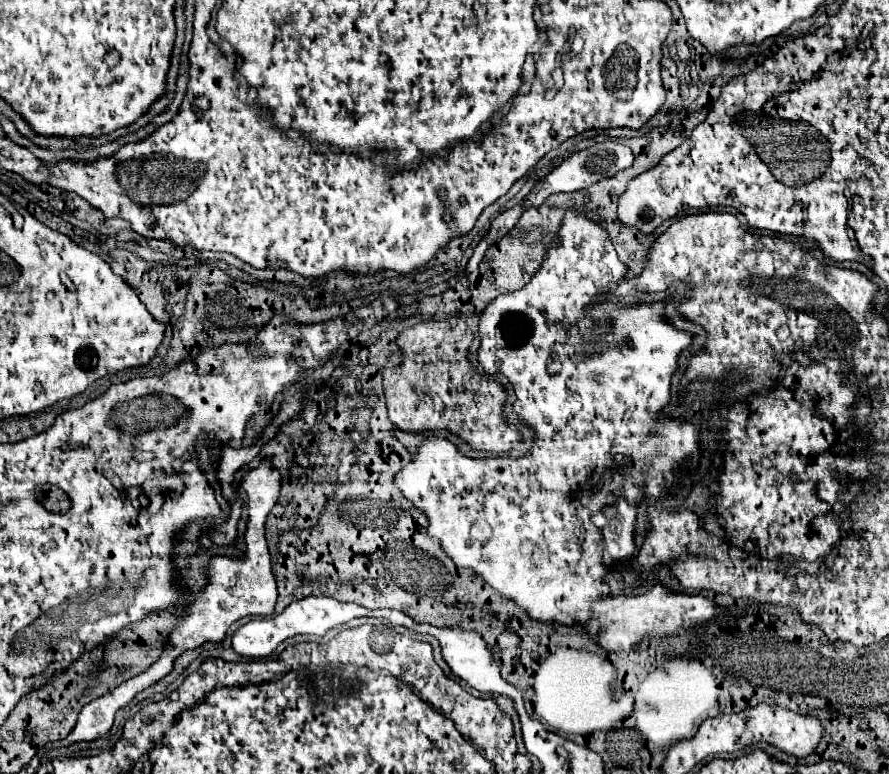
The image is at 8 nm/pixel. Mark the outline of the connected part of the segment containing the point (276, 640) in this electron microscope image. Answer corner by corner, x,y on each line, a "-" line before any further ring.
307,596
303,600
291,602
277,616
271,616
265,620
251,620
251,622
243,624
233,634
233,648
235,648
235,652
239,652
241,656
247,656
247,658
263,658
263,656
269,656
287,638
293,638
297,634
323,636
329,628
345,624
357,616
361,616
361,606
357,606
357,604
339,602
339,600
327,598
327,596

